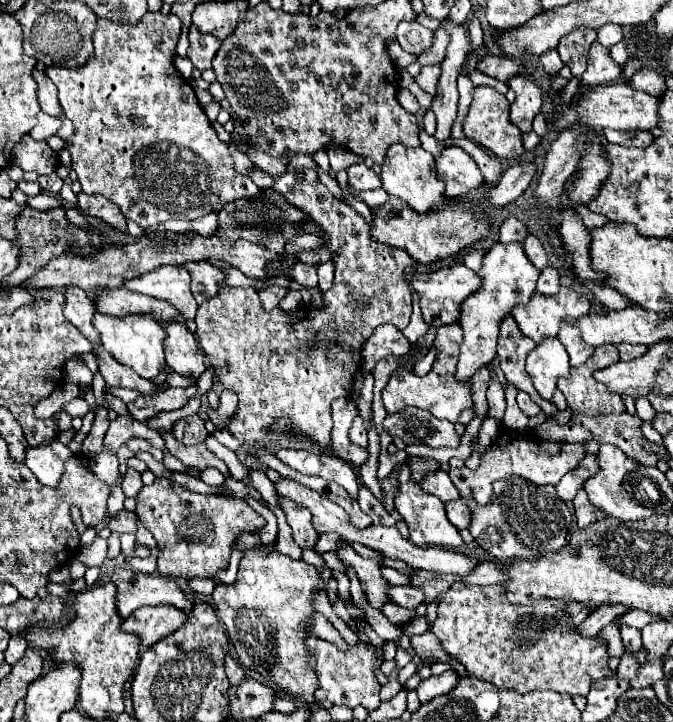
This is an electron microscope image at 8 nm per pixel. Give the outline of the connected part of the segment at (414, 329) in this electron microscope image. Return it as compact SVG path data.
M409 281L409 287L411 288L412 291L413 310L410 318L410 323L402 332L411 343L417 342L420 337L424 336L429 330L429 325L427 325L423 320L421 308L419 305L419 297L412 288L411 281Z

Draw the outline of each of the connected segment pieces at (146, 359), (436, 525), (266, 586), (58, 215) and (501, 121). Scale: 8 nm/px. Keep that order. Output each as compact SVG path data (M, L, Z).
M95 312L93 326L101 334L103 348L119 364L135 370L139 376L155 378L167 366L167 362L165 362L165 348L163 348L165 328L155 318L151 318L151 316L123 316L123 318L115 318L115 316L107 316L107 314Z
M401 462L401 464L397 464L397 468L393 472L397 472L397 482L399 482L399 486L395 490L395 508L401 514L401 518L409 524L409 532L411 532L409 540L413 544L417 544L417 546L429 546L429 544L431 546L447 546L447 548L459 548L459 546L463 546L465 542L463 542L459 530L443 514L445 512L443 502L437 500L437 496L429 496L429 494L421 492L419 484L413 482L413 478L411 478L409 464Z
M259 544L245 550L235 584L217 584L213 590L217 616L225 624L241 666L263 676L277 690L293 692L305 704L313 702L317 676L303 646L307 636L301 626L311 618L313 590L321 584L317 568L277 552L273 544Z
M25 206L17 218L15 218L15 238L11 240L15 248L19 248L19 262L15 272L11 272L3 284L7 286L19 286L21 282L25 282L29 276L33 276L33 272L37 272L41 266L45 266L51 258L57 258L65 252L65 244L69 244L69 236L65 236L65 212L61 208L51 208L51 210L35 210L31 206Z
M491 86L473 88L473 102L471 102L467 118L463 122L463 132L469 140L473 140L479 146L489 148L499 158L515 158L515 156L523 154L521 130L509 118L509 102L501 92L497 92Z

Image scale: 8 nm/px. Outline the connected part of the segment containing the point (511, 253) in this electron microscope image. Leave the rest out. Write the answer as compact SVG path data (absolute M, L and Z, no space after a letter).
M497 242L485 254L479 274L483 276L483 288L481 292L475 292L475 296L469 296L469 300L465 300L459 320L459 324L463 326L463 344L457 364L457 380L467 380L481 366L485 366L495 358L501 322L505 320L505 316L509 316L513 306L517 304L523 306L529 302L529 298L535 294L541 270L537 270L533 262L527 258L521 242L511 242L511 244Z

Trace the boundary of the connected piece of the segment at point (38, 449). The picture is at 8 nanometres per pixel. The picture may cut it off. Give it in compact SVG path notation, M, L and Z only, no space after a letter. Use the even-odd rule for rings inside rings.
M57 438L39 444L39 446L27 446L23 464L37 476L37 480L45 486L57 486L57 480L63 472L63 460L69 458L73 452L69 446L61 444Z

